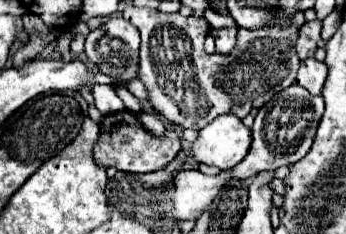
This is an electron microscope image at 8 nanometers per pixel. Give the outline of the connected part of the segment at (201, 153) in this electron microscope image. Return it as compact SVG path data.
M220 115L200 129L200 137L192 143L192 153L198 163L230 169L248 155L250 143L252 133L240 117Z

